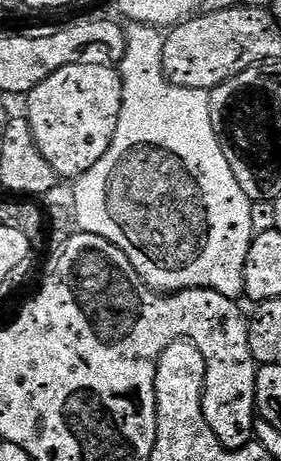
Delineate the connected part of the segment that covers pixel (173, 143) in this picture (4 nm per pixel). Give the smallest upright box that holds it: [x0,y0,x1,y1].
[73,21,255,301]

